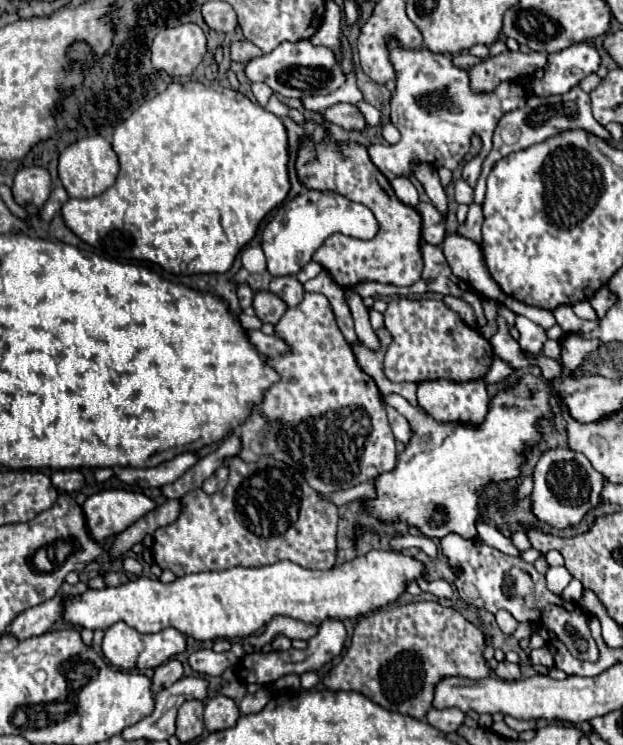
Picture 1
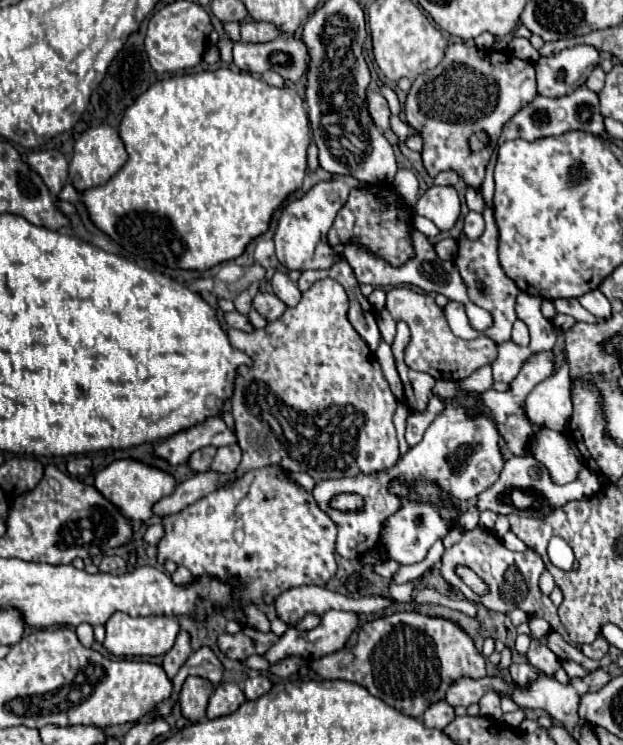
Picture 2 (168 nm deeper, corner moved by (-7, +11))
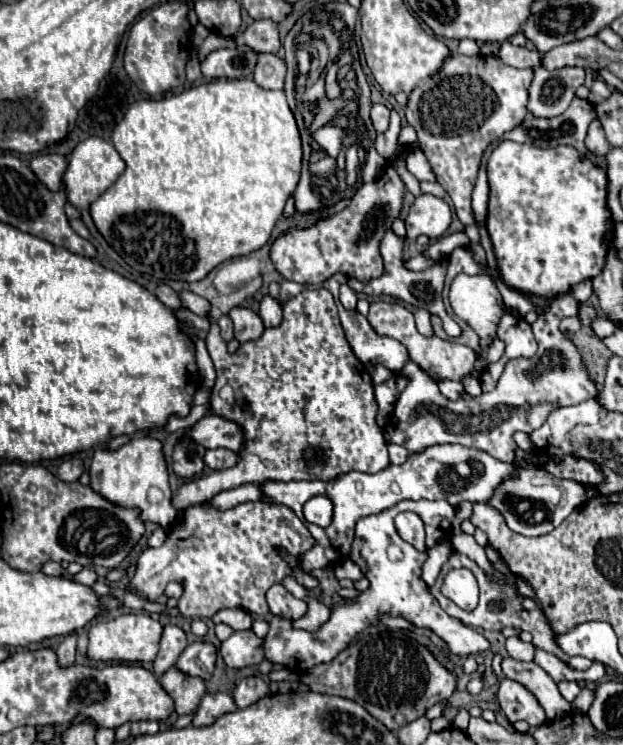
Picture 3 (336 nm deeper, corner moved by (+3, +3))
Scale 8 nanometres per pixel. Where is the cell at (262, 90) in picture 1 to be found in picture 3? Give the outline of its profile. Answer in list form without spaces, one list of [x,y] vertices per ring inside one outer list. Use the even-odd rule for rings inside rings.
[[[256,53],[258,63],[254,69],[254,81],[264,89],[282,89],[286,77],[286,63],[274,53]]]

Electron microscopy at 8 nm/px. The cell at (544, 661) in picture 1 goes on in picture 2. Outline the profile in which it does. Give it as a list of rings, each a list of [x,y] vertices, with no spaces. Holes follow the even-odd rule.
[[[532,639],[526,657],[532,667],[536,667],[538,671],[542,671],[546,675],[554,675],[554,671],[560,667],[558,657],[548,649],[548,645],[542,641],[536,641],[536,639]]]

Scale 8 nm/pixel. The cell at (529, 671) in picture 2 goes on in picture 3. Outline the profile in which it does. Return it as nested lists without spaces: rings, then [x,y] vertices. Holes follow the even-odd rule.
[[[512,679],[500,681],[498,703],[506,713],[508,721],[512,723],[522,719],[530,727],[538,727],[546,721],[546,715],[542,713],[542,707],[538,705],[538,701],[534,701],[534,695],[518,681],[512,681]]]

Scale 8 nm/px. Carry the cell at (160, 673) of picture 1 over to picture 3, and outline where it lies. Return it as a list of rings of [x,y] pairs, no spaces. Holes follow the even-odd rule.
[[[164,625],[162,639],[160,639],[160,651],[154,659],[154,675],[160,677],[166,669],[176,665],[180,653],[188,645],[184,631],[178,625]]]

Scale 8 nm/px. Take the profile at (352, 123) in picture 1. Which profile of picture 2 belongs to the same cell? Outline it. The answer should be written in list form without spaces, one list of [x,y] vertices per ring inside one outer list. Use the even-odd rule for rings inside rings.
[[[368,89],[366,101],[368,101],[368,113],[370,113],[374,125],[380,129],[388,129],[390,127],[390,109],[388,109],[386,99]]]

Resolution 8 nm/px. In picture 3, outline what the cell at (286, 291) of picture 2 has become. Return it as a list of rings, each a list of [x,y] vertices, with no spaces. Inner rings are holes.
[[[266,295],[262,301],[260,301],[260,309],[258,309],[258,315],[264,323],[266,329],[270,327],[278,327],[282,323],[282,305],[278,301],[274,301],[270,295]]]

